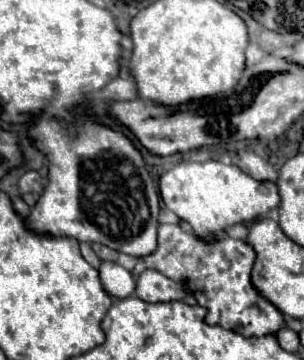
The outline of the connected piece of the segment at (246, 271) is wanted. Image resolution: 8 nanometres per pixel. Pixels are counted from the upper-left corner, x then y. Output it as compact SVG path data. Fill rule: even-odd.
M161 225L157 249L147 257L139 257L131 273L139 277L145 269L157 269L165 277L181 281L195 295L197 303L207 309L207 325L219 325L243 337L277 335L285 327L285 317L251 283L253 263L255 251L247 241L223 233L215 243L205 243L181 225Z

